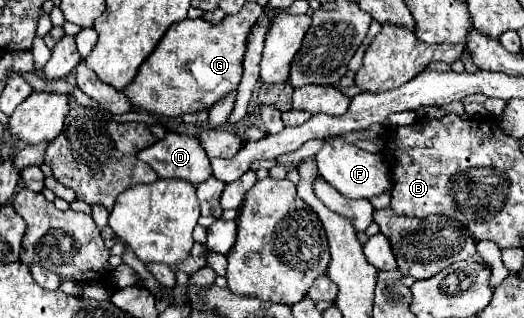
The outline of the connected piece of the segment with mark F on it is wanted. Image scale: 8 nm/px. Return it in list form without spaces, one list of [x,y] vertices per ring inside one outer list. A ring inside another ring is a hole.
[[[342,136],[324,138],[322,150],[316,154],[316,164],[318,164],[320,176],[328,184],[332,184],[336,190],[340,190],[340,194],[344,194],[348,198],[372,198],[390,186],[390,180],[386,176],[388,162],[384,160],[384,156],[364,152],[364,150],[356,148],[354,144],[346,142]]]

